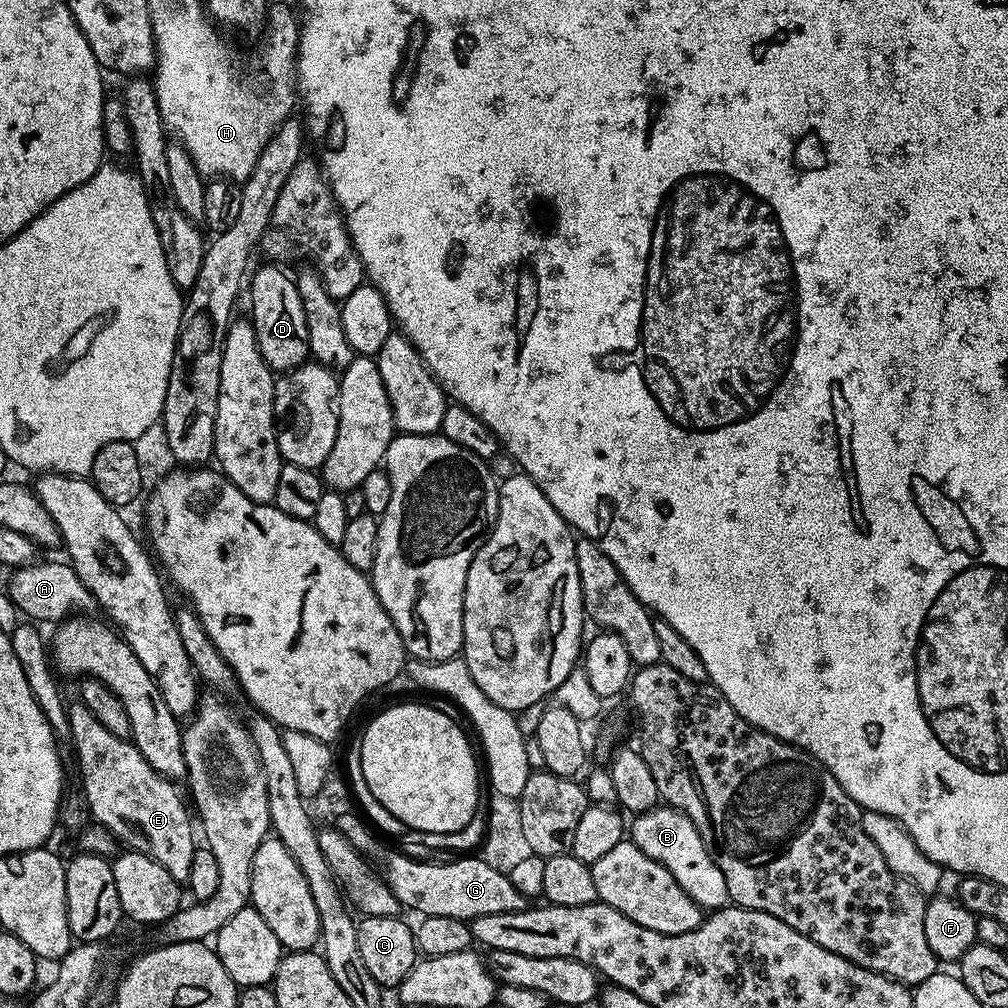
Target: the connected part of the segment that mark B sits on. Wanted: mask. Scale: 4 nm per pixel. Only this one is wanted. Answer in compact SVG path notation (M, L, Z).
M657 806L635 813L630 820L630 839L646 858L654 858L654 862L666 866L666 870L674 874L674 882L678 882L702 910L719 910L729 903L722 870L718 870L714 858L706 850L706 842L702 842L702 834L698 834L694 822L680 809Z

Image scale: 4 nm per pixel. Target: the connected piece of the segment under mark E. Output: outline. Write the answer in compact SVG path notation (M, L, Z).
M79 700L68 704L69 737L76 746L80 776L82 778L82 798L89 815L107 829L123 845L135 852L154 858L159 865L169 871L170 876L181 884L187 883L190 876L191 859L194 858L198 844L194 842L194 830L188 810L178 794L177 785L164 777L142 757L140 749L133 741L114 735L107 730L86 709Z

